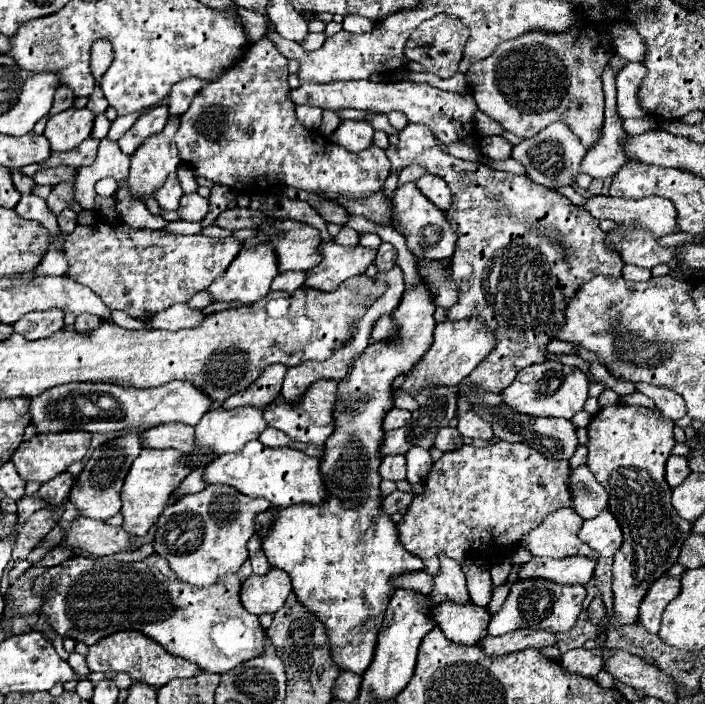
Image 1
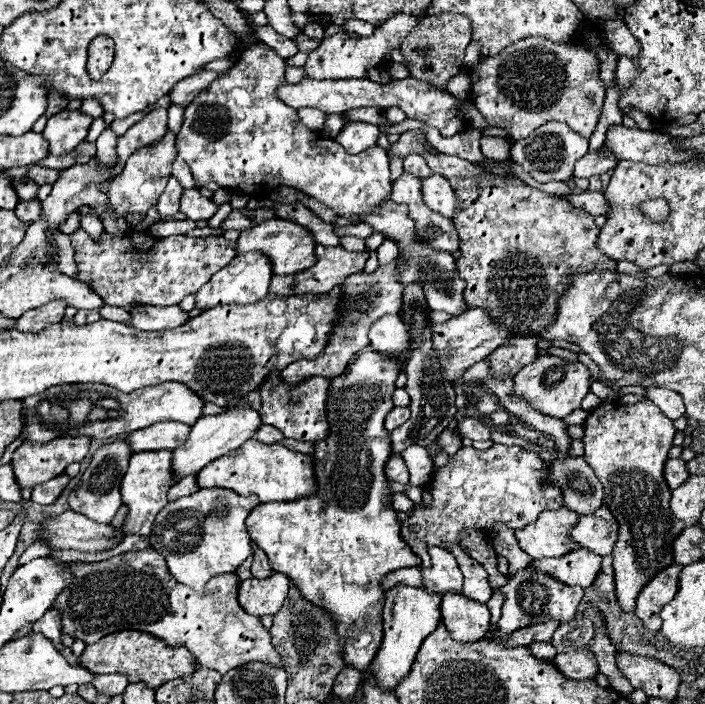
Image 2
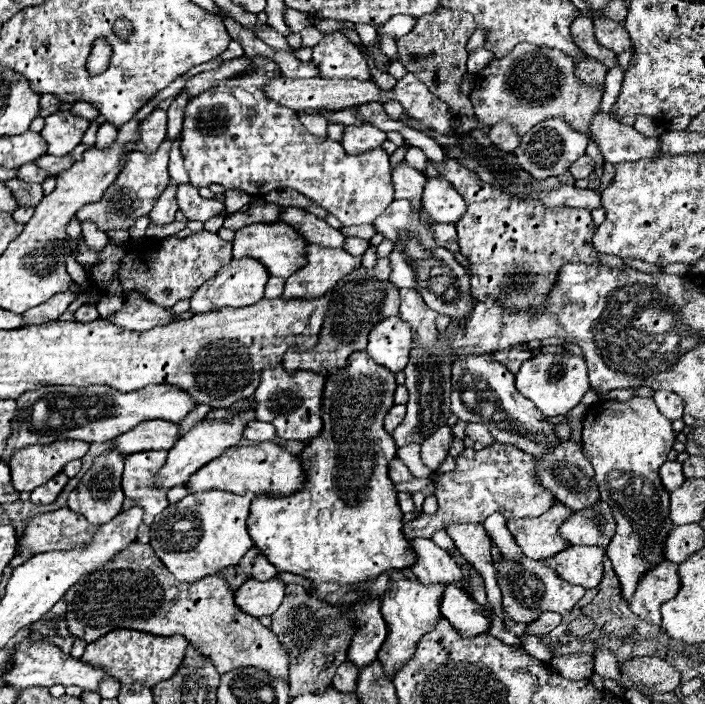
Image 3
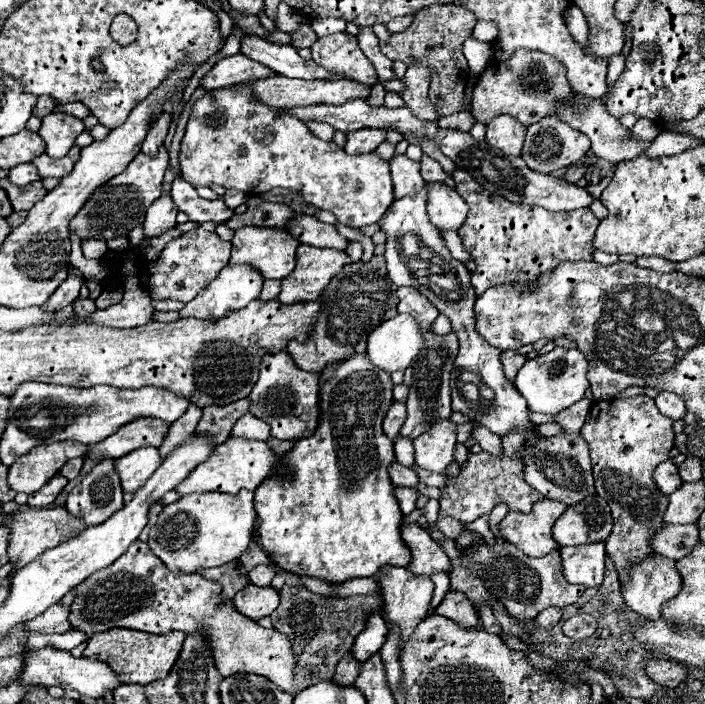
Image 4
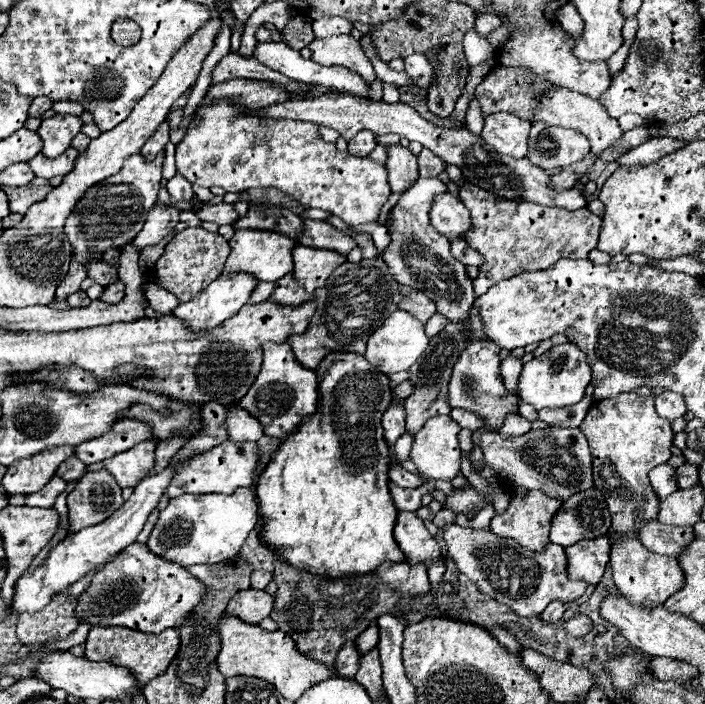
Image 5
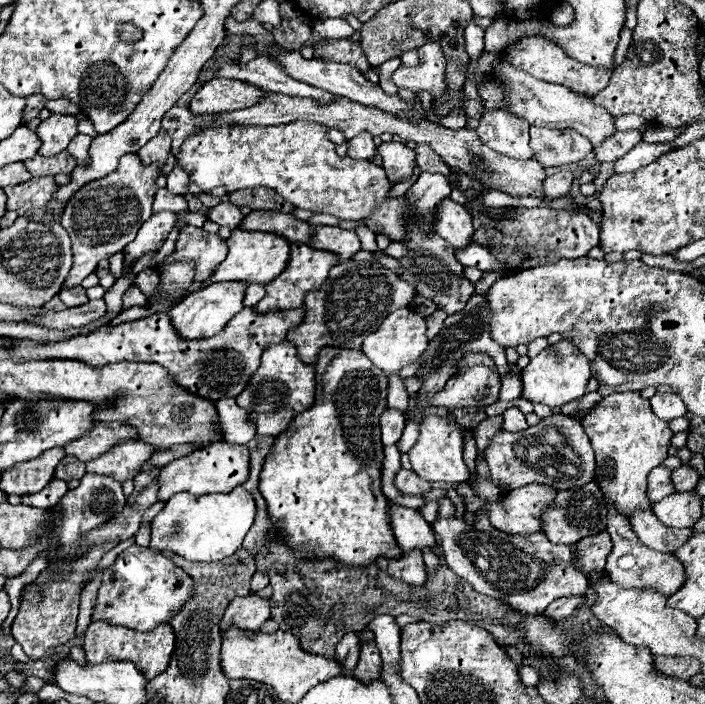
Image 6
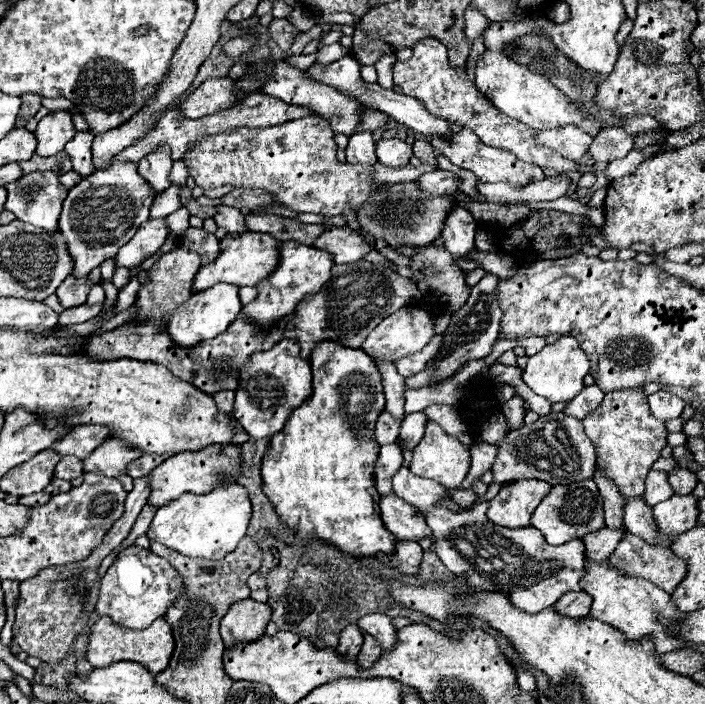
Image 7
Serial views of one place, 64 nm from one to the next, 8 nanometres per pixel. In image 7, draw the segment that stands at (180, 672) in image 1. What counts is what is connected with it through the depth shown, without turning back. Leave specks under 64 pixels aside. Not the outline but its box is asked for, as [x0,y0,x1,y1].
[86,616,174,674]

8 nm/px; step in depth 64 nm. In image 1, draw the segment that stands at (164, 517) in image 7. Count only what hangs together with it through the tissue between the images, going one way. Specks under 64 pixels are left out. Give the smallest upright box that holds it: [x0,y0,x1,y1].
[154,484,272,588]

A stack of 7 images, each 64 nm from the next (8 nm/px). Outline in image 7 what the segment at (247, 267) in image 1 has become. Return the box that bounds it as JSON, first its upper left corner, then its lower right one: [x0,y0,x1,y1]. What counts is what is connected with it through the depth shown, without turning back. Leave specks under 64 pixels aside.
[168,284,242,348]

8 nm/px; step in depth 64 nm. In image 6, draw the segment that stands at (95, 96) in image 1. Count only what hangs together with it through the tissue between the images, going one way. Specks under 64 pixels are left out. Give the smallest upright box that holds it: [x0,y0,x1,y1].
[46,100,80,114]

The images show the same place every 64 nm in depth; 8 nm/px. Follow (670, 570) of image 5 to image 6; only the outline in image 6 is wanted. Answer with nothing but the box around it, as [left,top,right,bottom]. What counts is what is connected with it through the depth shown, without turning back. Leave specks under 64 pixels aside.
[606,504,686,596]

